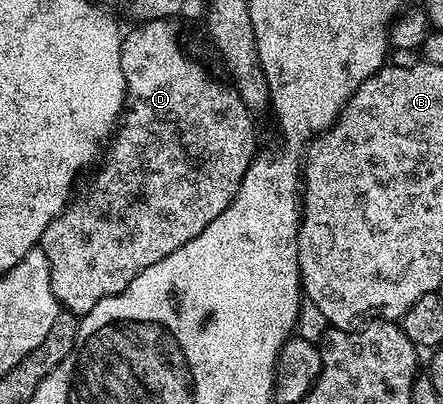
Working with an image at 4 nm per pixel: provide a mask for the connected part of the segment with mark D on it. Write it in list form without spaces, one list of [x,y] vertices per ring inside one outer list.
[[[149,20],[137,23],[135,25],[137,28],[133,32],[125,31],[123,33],[120,41],[120,57],[122,58],[122,74],[126,85],[126,95],[124,97],[125,109],[114,133],[115,136],[122,136],[122,138],[118,138],[120,139],[118,158],[105,159],[95,169],[95,172],[97,171],[96,177],[85,186],[84,196],[77,195],[61,212],[60,216],[54,218],[54,222],[50,222],[50,226],[46,226],[39,242],[39,247],[43,248],[46,254],[46,262],[50,264],[50,286],[54,290],[54,298],[60,304],[61,309],[80,318],[90,310],[94,310],[94,306],[98,302],[102,302],[102,298],[126,290],[126,286],[130,286],[130,282],[134,282],[134,278],[138,274],[142,274],[142,270],[146,270],[146,266],[154,266],[154,262],[162,262],[162,258],[166,258],[166,254],[174,254],[174,250],[178,250],[178,246],[186,246],[186,242],[198,238],[198,234],[202,234],[202,230],[206,230],[206,226],[210,226],[210,222],[214,222],[214,218],[218,218],[218,214],[222,214],[228,209],[232,199],[240,193],[244,175],[258,151],[256,124],[252,121],[254,116],[242,102],[239,92],[227,83],[224,85],[219,84],[216,80],[211,80],[202,65],[195,64],[190,57],[184,56],[184,48],[180,45],[180,40],[170,25],[168,20]]]

